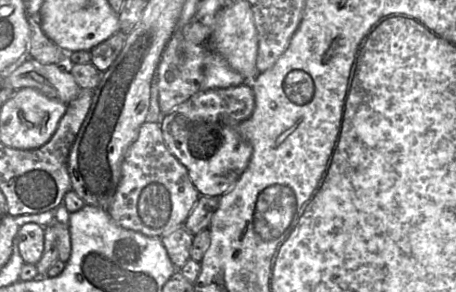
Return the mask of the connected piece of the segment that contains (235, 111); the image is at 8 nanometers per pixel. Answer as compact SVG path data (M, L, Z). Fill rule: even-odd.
M251 83L199 91L160 120L168 150L185 166L200 195L222 196L246 170L252 145L237 131L237 125L252 115L255 97Z

